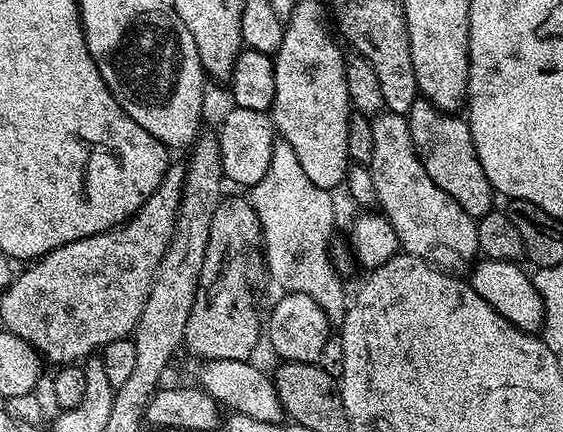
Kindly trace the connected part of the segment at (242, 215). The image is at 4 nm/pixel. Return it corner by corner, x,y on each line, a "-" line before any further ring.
221,197
218,208
214,208
214,220
210,220
210,240
206,240
206,260
202,260
202,272
198,276
198,292
194,296
194,308
190,308
190,320
186,320
186,332
184,333
183,349
189,350
192,354
197,354
200,360
213,362
214,360
238,360
239,362
247,362
253,356
252,353
256,350
256,345
262,342
262,314
256,311
256,294
252,291
252,257
257,257
258,251
262,246
262,237
260,235
260,220
251,202
247,197
228,198

